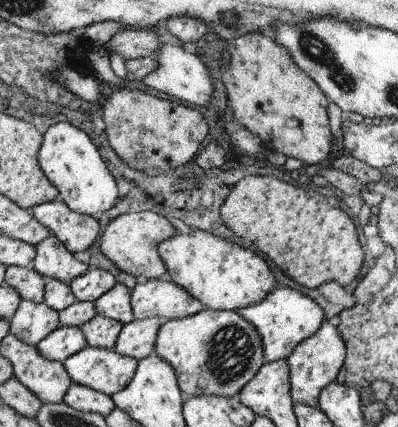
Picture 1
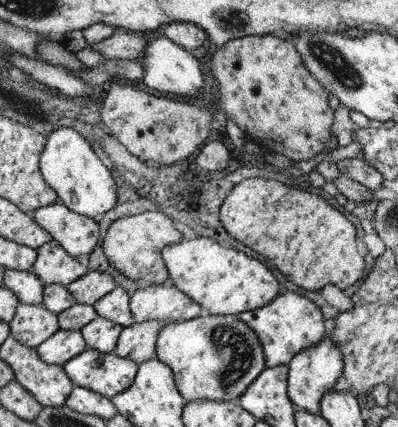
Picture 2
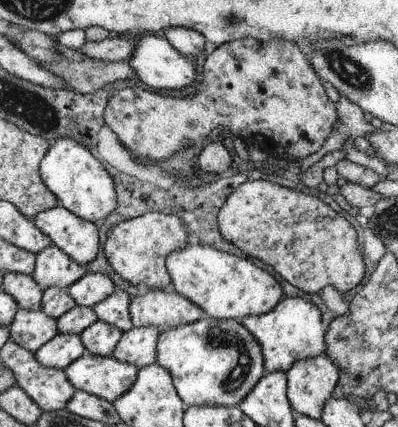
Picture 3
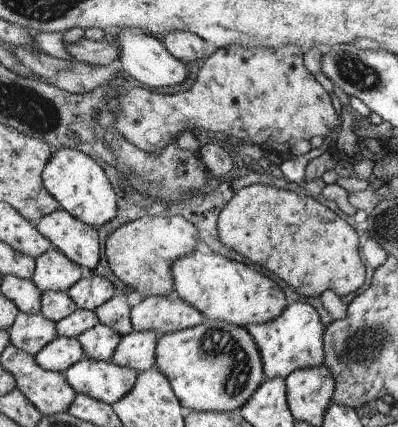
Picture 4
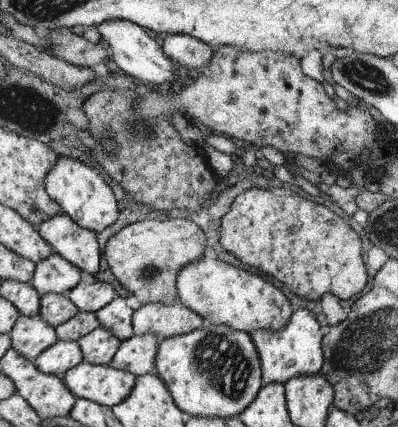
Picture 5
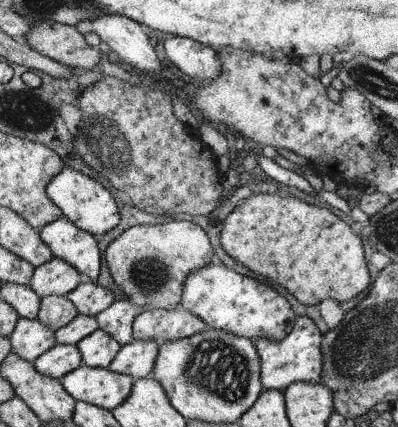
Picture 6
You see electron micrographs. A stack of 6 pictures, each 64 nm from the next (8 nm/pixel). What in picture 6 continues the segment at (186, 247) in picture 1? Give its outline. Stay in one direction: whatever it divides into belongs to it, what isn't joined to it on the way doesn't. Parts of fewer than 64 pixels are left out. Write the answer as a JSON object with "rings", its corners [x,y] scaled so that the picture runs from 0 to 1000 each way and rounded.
{"rings":[[[530,614],[480,637],[460,656],[460,698],[450,717],[510,749],[520,768],[565,773],[631,801],[641,801],[646,792],[706,801],[741,763],[741,735],[706,689],[636,651],[616,651],[565,623],[545,623]]]}

